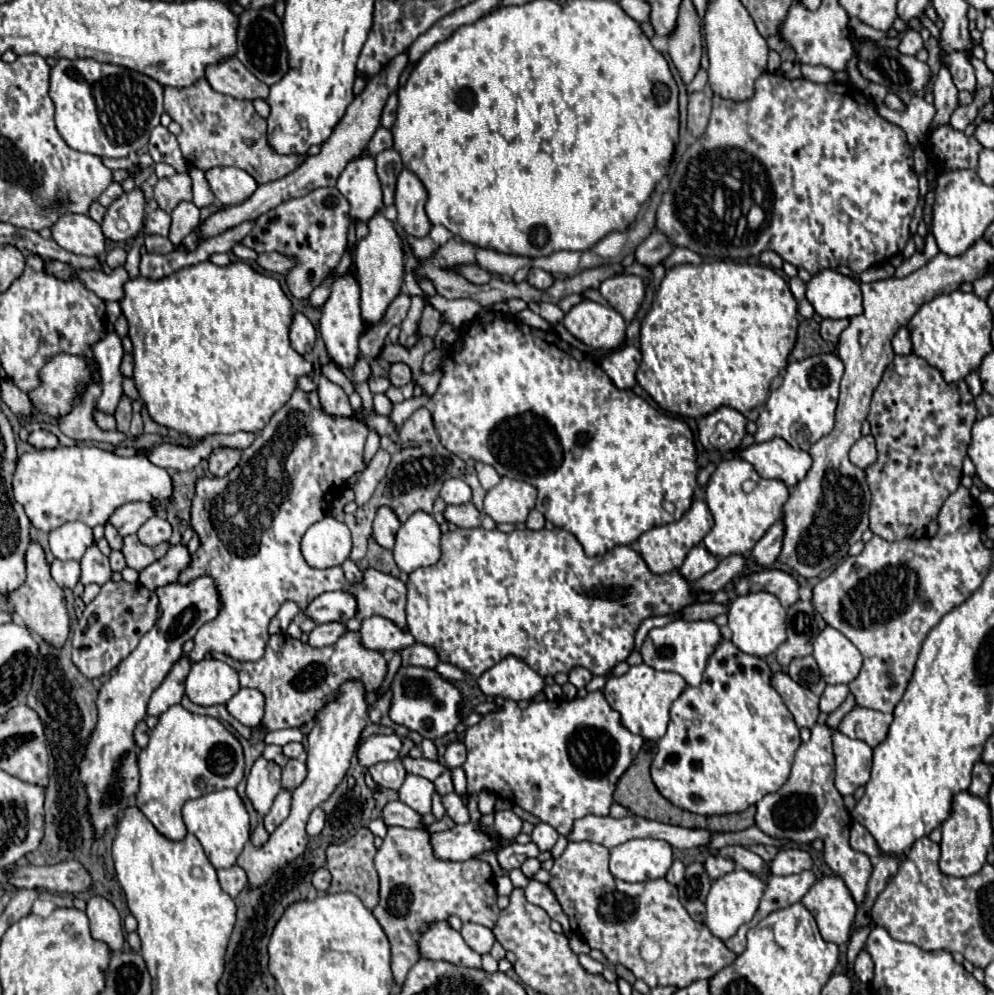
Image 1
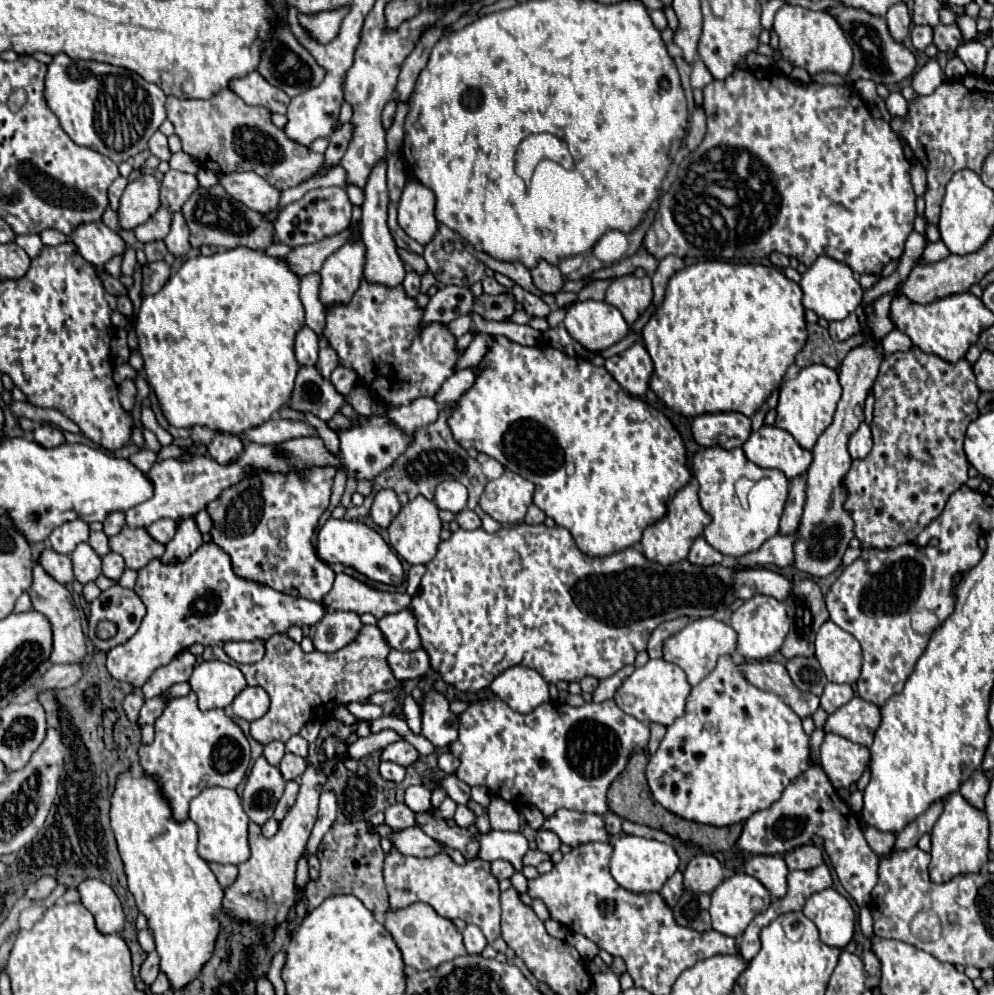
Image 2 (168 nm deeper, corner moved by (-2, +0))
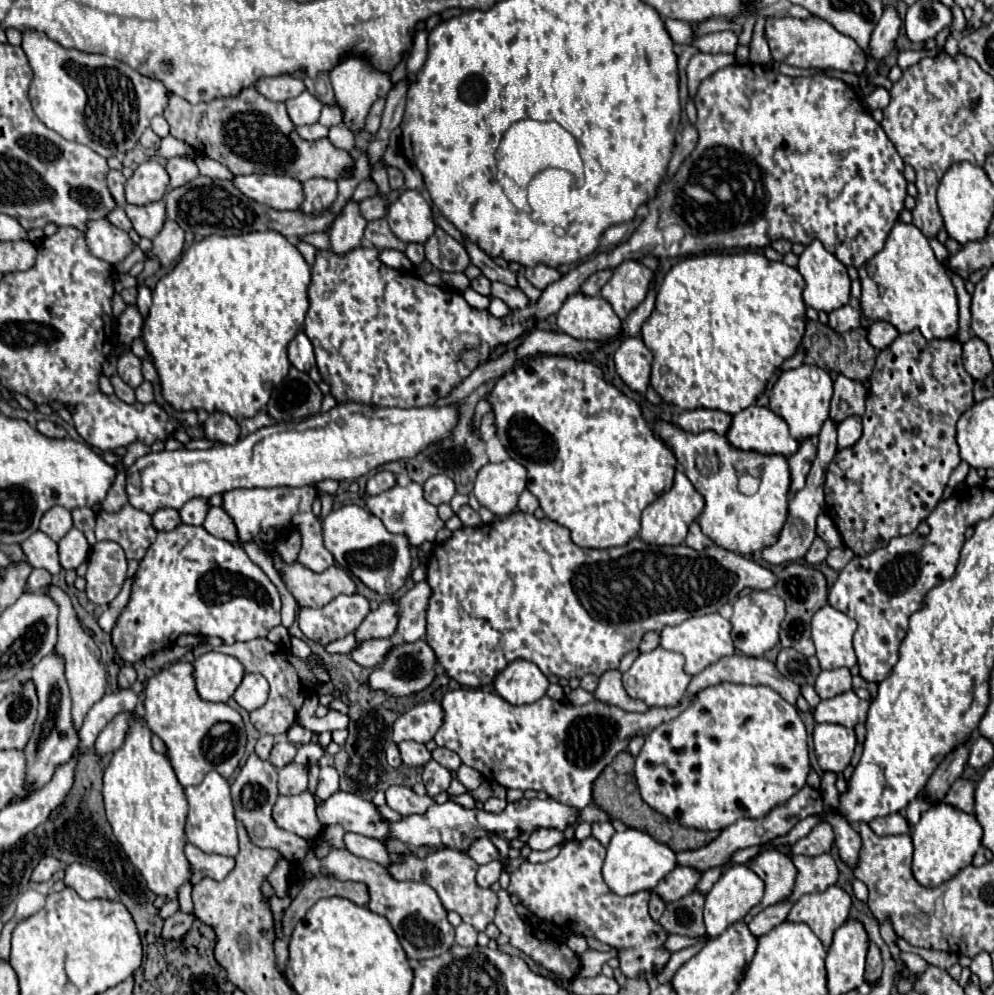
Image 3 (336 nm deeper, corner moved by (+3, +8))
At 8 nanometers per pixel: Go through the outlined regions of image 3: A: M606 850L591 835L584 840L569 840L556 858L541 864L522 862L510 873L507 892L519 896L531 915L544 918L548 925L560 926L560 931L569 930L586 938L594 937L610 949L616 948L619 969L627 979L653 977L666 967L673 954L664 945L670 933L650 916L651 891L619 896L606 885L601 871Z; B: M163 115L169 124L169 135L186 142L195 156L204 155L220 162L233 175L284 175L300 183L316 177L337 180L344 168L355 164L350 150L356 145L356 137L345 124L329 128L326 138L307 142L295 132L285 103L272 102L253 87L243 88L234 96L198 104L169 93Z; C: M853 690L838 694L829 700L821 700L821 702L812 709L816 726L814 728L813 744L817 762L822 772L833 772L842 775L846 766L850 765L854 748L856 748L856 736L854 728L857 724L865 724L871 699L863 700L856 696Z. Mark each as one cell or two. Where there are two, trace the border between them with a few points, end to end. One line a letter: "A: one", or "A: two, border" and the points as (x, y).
A: one
B: two, border (327, 137), (336, 147), (349, 153)
C: two, border (816, 723), (839, 723), (853, 729)

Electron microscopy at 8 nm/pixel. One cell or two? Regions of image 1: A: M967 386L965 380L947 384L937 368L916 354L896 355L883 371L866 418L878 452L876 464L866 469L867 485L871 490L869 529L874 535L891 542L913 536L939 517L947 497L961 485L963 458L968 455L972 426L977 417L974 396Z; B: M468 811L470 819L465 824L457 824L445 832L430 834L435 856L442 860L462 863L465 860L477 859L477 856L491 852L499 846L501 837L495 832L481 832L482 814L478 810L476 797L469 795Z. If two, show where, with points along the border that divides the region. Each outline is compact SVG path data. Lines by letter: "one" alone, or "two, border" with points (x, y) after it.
A: one
B: one

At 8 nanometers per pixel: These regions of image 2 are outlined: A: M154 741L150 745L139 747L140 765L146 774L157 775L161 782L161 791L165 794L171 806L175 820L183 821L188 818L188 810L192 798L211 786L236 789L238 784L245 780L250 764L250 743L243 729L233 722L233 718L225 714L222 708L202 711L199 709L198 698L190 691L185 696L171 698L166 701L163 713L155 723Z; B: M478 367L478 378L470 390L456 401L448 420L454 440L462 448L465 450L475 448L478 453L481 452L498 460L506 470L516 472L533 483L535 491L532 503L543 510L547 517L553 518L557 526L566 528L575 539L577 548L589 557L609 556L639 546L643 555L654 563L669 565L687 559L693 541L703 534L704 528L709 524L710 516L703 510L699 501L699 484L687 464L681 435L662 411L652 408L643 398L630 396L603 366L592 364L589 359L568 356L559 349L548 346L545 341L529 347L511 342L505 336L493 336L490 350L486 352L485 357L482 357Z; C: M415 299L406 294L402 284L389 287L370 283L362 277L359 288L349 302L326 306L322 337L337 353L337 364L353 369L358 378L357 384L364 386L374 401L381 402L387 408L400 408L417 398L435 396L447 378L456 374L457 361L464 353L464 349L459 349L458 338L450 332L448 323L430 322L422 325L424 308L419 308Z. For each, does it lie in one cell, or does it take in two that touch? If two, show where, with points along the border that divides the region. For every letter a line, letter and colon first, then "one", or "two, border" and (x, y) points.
A: one
B: two, border (692, 475), (670, 499), (664, 514), (642, 532), (639, 545)
C: one

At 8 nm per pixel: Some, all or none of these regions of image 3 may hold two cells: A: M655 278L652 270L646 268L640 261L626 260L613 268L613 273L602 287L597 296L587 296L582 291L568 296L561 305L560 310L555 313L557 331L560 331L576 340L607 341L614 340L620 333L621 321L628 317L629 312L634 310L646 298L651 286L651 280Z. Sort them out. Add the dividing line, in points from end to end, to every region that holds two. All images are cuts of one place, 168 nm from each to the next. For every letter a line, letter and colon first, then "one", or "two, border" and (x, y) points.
A: two, border (599, 295), (609, 304), (620, 321)

